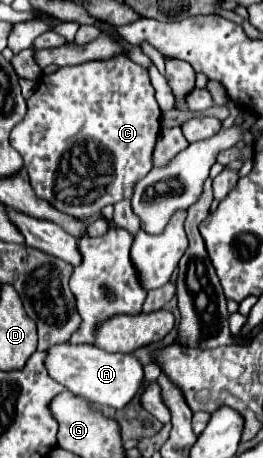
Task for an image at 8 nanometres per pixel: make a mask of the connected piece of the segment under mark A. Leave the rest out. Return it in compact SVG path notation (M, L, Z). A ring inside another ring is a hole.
M56 344L48 350L48 374L72 394L82 396L94 404L122 410L132 402L144 382L142 364L134 354L110 354L90 344Z

